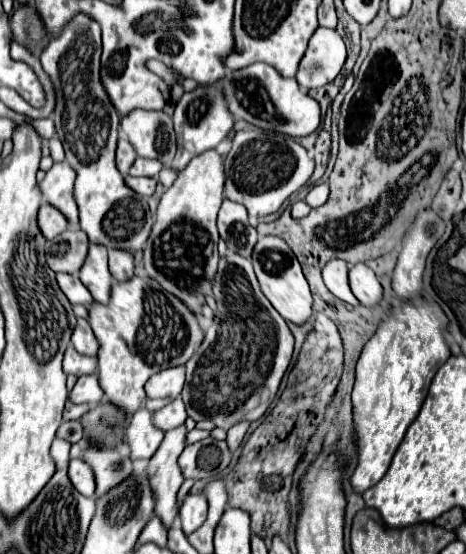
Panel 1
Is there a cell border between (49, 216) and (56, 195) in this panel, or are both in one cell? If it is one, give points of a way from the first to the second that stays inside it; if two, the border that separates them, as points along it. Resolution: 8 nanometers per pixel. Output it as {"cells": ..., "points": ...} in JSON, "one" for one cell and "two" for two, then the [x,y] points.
{"cells":"two","points":[[43,201],[54,205],[65,215],[69,220],[69,228]]}

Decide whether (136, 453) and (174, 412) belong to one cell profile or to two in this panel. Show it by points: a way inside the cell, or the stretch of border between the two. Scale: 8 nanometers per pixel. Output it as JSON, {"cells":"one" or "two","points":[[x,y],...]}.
{"cells":"two","points":[[151,409],[154,426],[158,430],[164,432]]}

